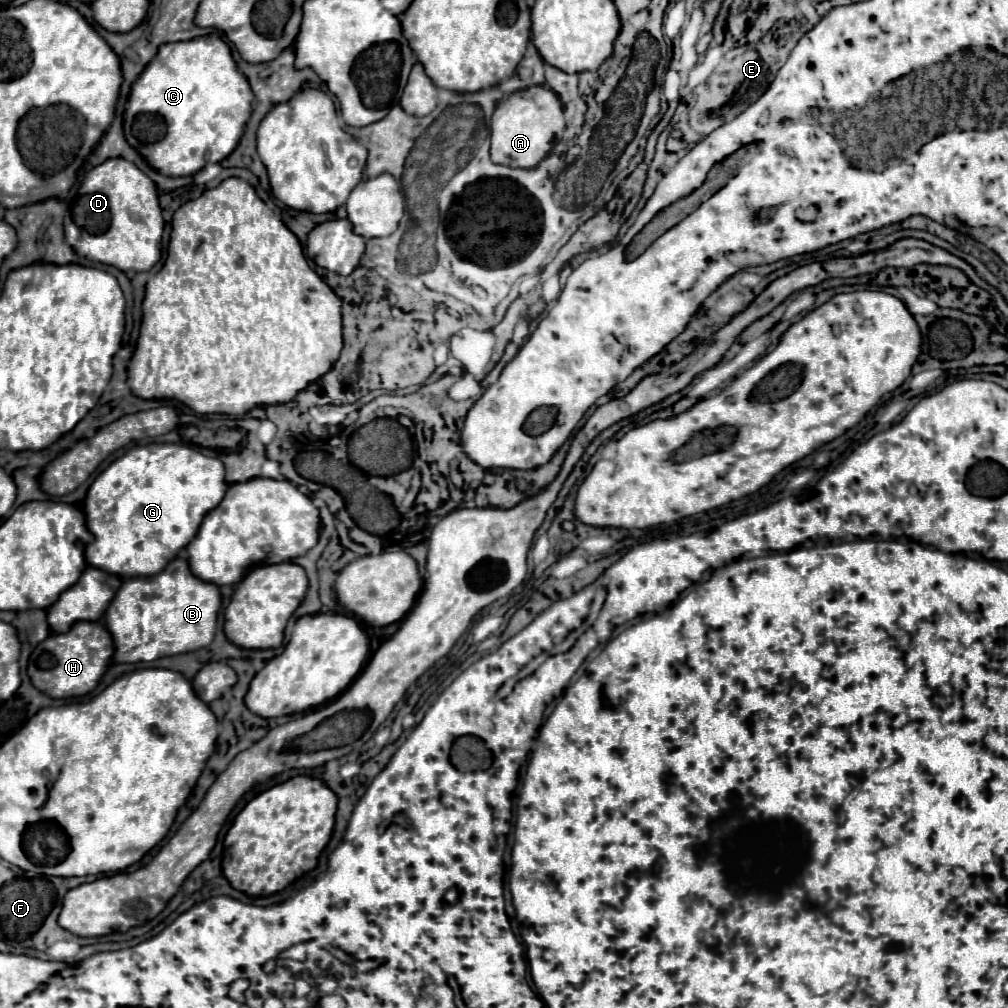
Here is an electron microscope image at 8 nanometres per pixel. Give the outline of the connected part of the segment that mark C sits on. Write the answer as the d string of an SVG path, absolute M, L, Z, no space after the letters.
M204 35L194 41L160 45L158 55L132 85L124 113L126 141L148 161L152 169L168 177L194 175L208 163L220 163L238 145L252 113L254 93L230 55L230 47L218 35Z

